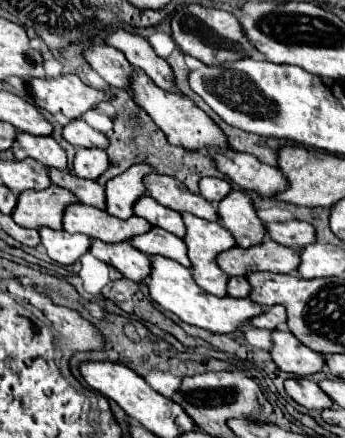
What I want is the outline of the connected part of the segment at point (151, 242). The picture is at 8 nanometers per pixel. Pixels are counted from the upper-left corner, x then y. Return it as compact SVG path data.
M156 228L150 230L150 234L142 234L138 238L132 238L134 248L138 248L140 252L148 254L148 256L164 256L164 258L172 258L176 262L180 262L182 266L190 268L190 260L188 260L188 248L184 244L184 240L180 240L178 236Z

